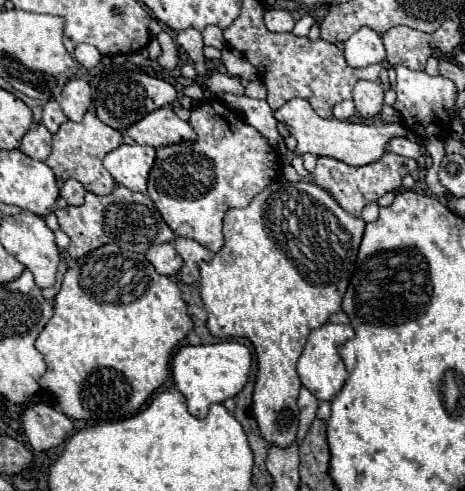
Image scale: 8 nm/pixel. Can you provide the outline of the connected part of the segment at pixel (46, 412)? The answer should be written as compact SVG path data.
M44 403L28 407L22 415L22 425L30 445L36 451L48 451L58 447L68 439L68 435L74 429L70 417Z

